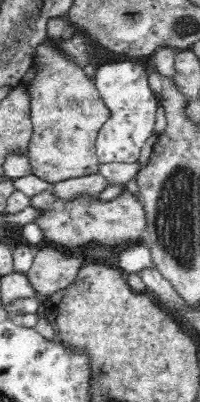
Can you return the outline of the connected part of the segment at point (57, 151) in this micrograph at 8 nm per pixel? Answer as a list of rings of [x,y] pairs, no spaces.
[[[47,41],[37,48],[35,64],[44,64],[44,68],[39,78],[29,83],[32,88],[29,162],[33,174],[53,185],[97,173],[97,135],[109,123],[113,112],[101,98],[94,81],[74,64],[53,55],[53,46]]]

